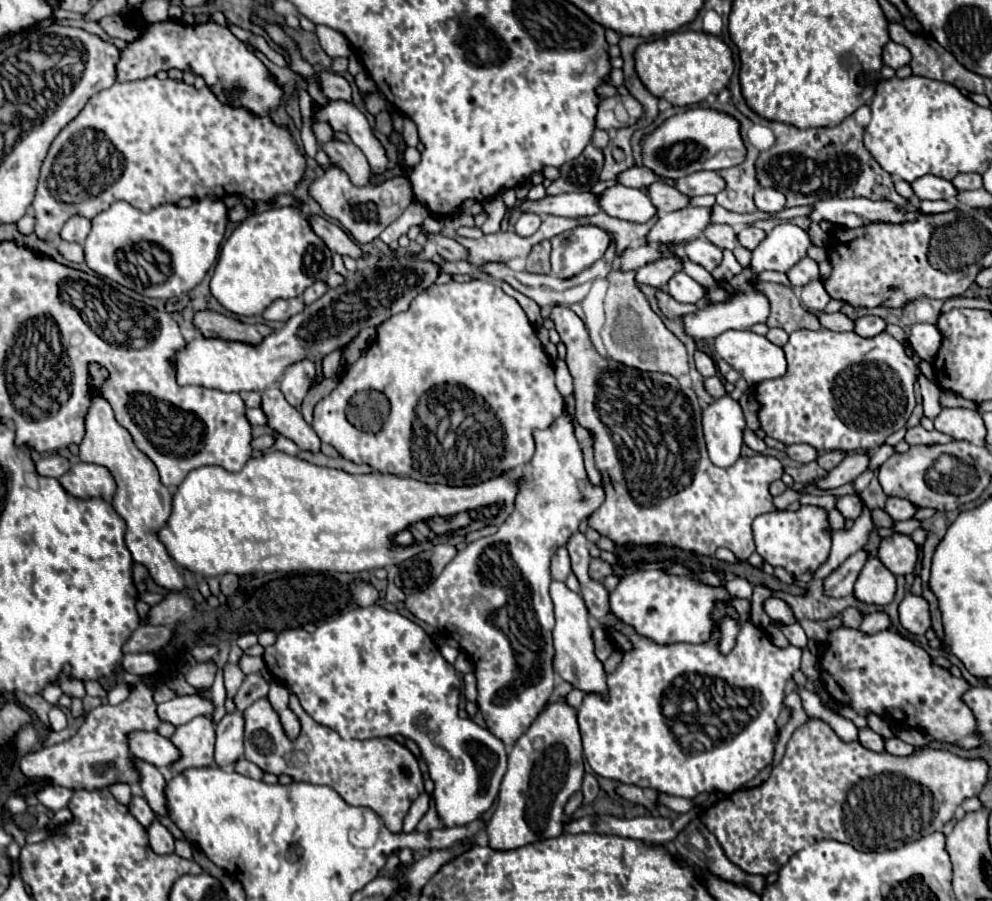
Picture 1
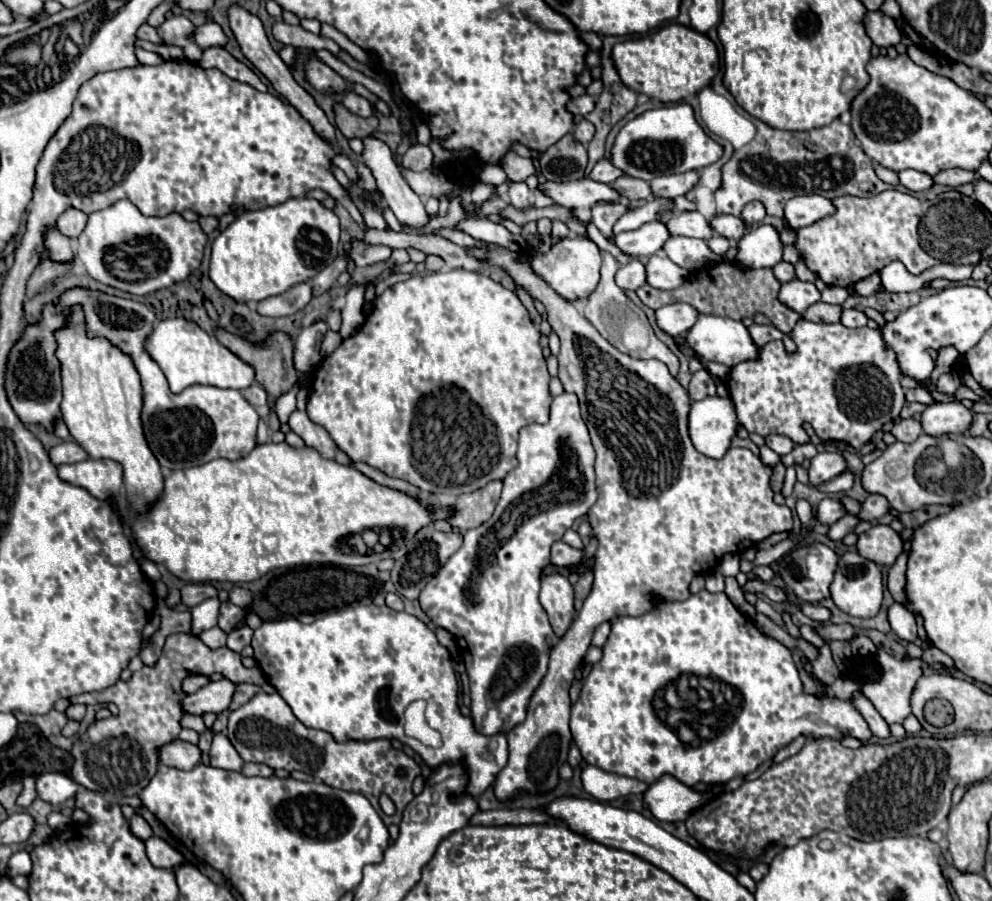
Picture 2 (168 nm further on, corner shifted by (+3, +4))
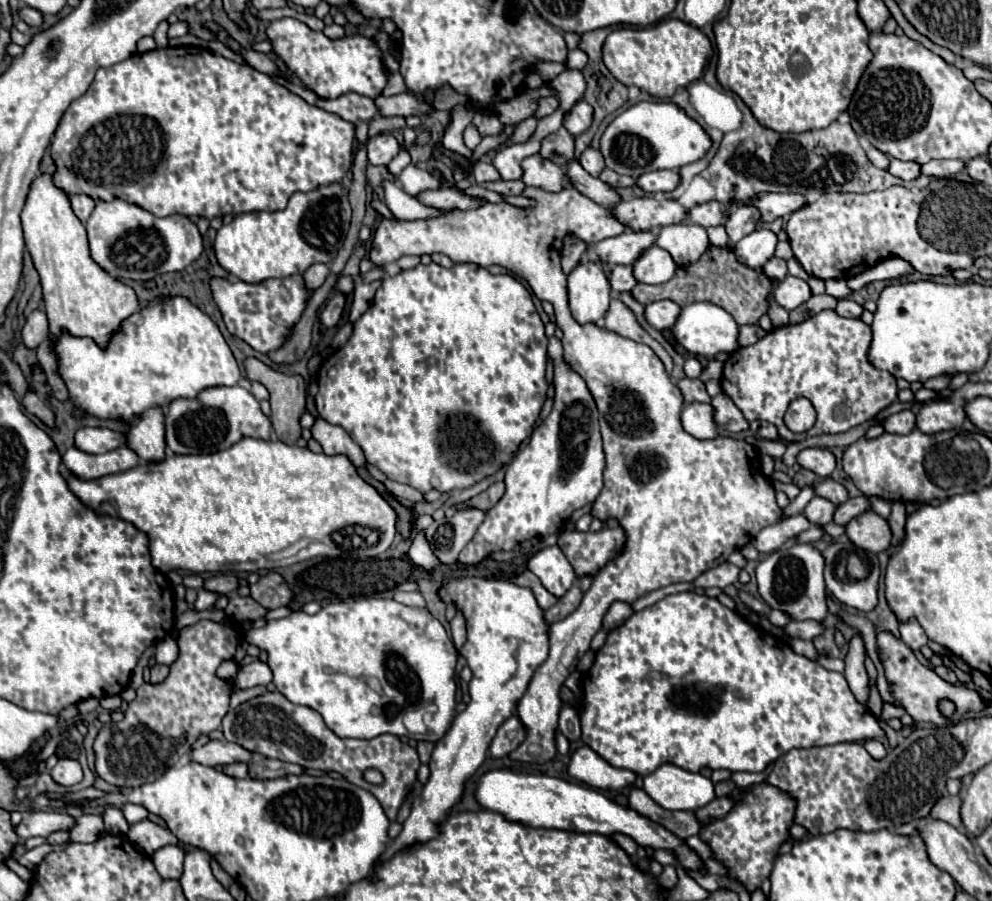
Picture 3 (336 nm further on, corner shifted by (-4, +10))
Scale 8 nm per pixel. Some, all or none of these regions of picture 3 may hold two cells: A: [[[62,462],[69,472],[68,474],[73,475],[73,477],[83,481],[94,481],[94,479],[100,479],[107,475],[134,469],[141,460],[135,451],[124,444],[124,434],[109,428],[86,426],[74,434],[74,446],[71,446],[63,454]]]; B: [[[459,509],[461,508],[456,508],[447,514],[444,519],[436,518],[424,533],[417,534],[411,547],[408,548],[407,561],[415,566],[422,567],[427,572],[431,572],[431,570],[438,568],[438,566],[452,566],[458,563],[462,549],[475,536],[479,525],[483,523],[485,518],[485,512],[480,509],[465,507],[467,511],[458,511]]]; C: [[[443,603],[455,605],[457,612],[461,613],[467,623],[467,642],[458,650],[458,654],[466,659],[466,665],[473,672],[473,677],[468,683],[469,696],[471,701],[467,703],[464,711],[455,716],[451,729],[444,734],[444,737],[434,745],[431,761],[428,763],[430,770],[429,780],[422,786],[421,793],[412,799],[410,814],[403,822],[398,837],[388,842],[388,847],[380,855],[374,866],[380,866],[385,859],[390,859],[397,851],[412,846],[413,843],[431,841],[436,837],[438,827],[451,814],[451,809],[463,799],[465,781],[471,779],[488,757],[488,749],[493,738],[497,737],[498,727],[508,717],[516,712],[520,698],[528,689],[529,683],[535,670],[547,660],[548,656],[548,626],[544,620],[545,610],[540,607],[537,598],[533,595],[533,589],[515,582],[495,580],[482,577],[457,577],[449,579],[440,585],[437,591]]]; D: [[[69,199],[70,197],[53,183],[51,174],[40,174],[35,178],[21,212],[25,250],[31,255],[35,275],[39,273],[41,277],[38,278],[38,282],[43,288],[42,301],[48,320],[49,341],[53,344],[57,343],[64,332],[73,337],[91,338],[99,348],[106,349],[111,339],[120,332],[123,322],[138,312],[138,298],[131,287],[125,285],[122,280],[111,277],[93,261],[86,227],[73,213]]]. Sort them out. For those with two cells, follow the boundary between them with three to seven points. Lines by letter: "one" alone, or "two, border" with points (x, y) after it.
A: two, border (124, 444), (100, 453), (89, 453), (74, 447)
B: two, border (423, 533), (430, 549), (440, 565)
C: one
D: one

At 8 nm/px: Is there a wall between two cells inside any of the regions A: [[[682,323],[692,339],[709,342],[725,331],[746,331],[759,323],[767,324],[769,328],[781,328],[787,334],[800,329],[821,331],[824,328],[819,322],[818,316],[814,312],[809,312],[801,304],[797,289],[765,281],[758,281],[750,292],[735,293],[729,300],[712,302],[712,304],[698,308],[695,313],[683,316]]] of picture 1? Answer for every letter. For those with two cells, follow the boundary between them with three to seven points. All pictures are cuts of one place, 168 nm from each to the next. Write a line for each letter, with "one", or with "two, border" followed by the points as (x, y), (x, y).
A: two, border (754, 288), (757, 287), (769, 300), (770, 312), (766, 318), (766, 323)

